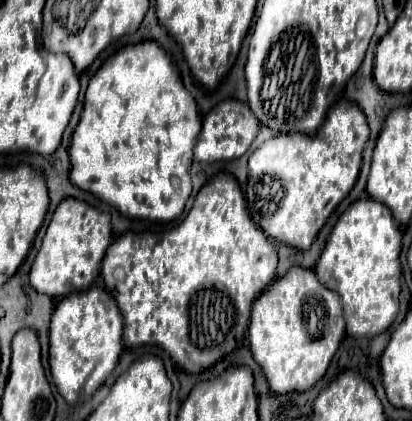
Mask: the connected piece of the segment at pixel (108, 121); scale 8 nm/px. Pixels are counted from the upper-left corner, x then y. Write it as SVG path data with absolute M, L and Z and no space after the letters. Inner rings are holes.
M152 40L126 46L108 58L90 78L84 112L68 150L72 162L70 180L74 186L116 206L122 216L170 222L182 214L190 196L192 148L200 134L200 124L196 102L184 88L172 58ZM174 178L180 182L174 184Z

